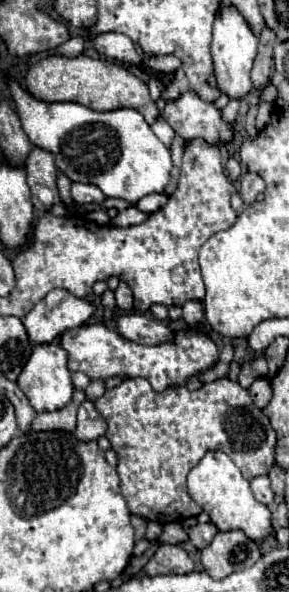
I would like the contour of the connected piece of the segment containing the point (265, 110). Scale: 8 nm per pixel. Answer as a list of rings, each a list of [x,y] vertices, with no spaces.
[[[261,101],[259,103],[259,113],[257,113],[257,129],[261,131],[265,125],[267,125],[267,121],[269,121],[269,115],[271,115],[271,109],[273,109],[273,105],[271,103],[265,103],[265,101]]]

